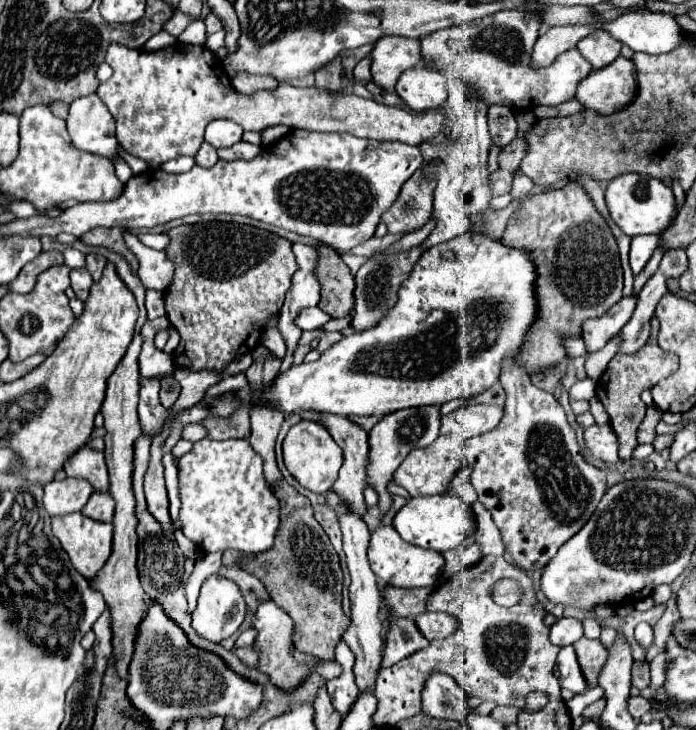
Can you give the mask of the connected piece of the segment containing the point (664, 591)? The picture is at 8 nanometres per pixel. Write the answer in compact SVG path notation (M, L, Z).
M660 585L652 593L651 597L653 598L655 604L666 604L667 601L672 597L673 593L670 585Z

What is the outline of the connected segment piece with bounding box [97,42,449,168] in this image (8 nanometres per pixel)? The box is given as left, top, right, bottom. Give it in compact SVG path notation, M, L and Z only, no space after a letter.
M113 42L105 52L105 62L113 68L113 76L99 84L97 96L117 122L121 148L145 160L149 168L157 168L177 156L195 156L203 144L205 126L217 118L233 120L243 130L261 132L269 126L285 124L289 128L315 132L349 132L359 138L399 140L409 146L441 136L443 126L449 122L449 118L437 110L415 114L317 86L295 88L281 82L275 92L243 96L233 90L229 78L223 74L221 60L207 46L173 44L159 52L147 52Z

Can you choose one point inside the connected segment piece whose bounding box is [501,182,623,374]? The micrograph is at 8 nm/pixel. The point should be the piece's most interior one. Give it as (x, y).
(580, 276)

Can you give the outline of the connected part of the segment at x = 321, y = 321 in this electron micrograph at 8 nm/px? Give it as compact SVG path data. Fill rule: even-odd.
M305 308L295 318L295 324L301 330L313 330L313 328L323 328L329 320L331 320L331 316L325 314L323 310L319 310L319 308Z

